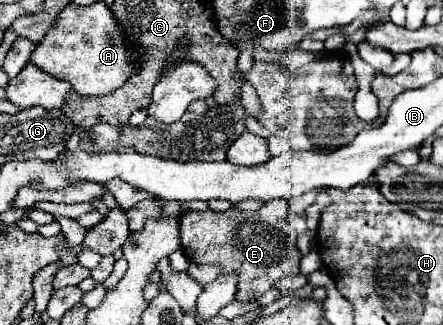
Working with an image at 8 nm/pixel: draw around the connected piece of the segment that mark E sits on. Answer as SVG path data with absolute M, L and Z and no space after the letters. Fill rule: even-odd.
M275 199L275 201L267 201L255 213L239 211L235 207L231 207L229 211L223 211L223 213L215 213L211 209L207 209L207 211L185 211L181 215L181 227L179 227L181 249L183 249L185 257L191 259L197 265L219 265L221 273L235 273L239 277L239 283L241 283L241 287L235 293L237 301L259 299L277 281L281 281L285 277L299 275L301 253L299 253L299 247L297 247L297 235L285 219L287 209L289 209L289 203L285 199Z

